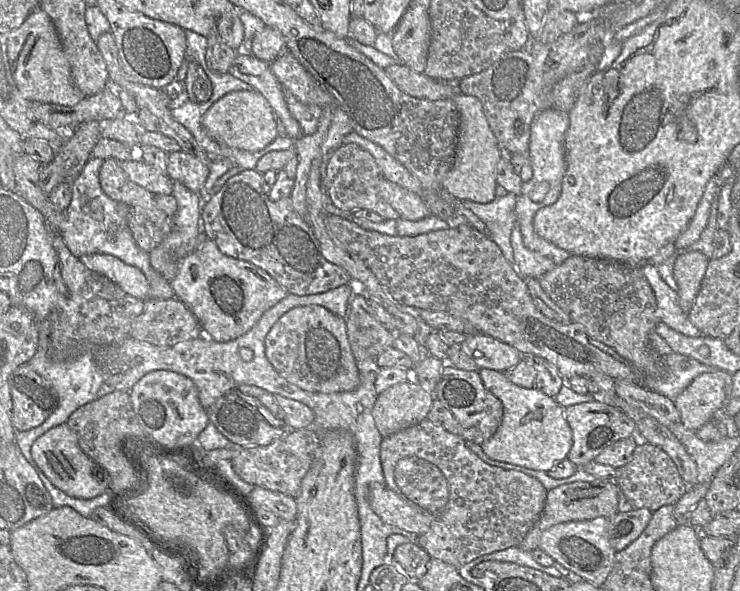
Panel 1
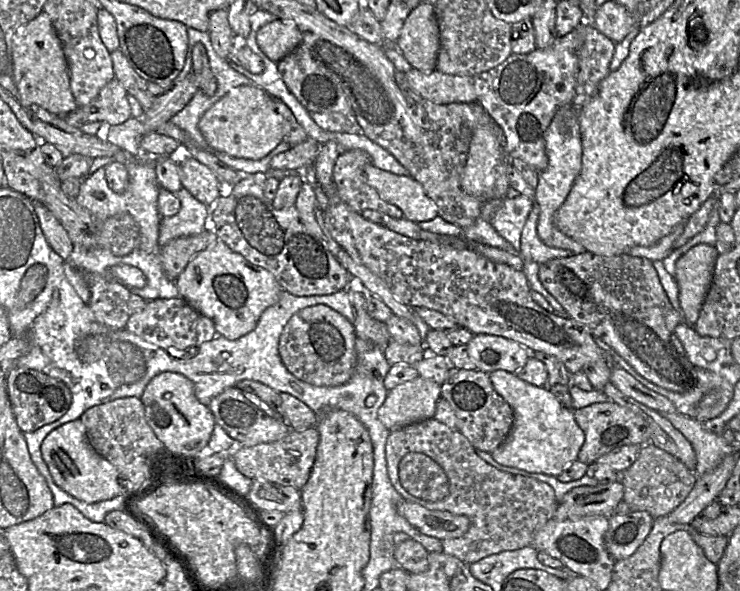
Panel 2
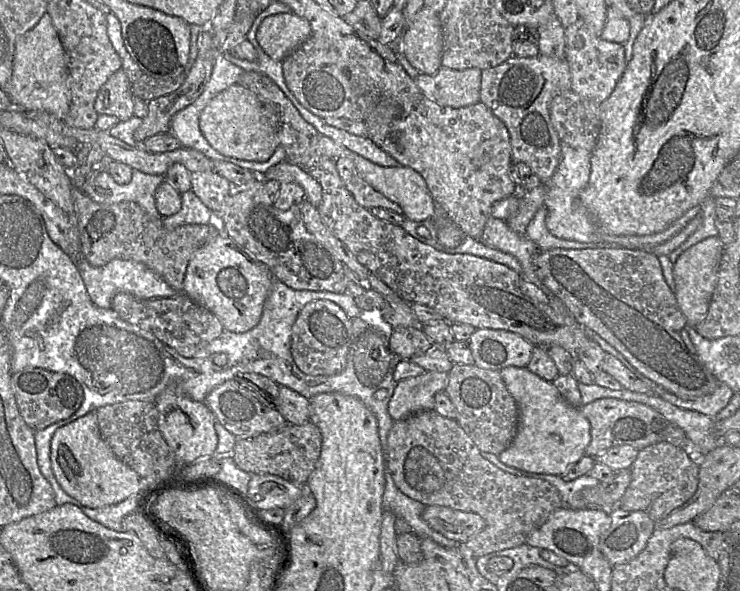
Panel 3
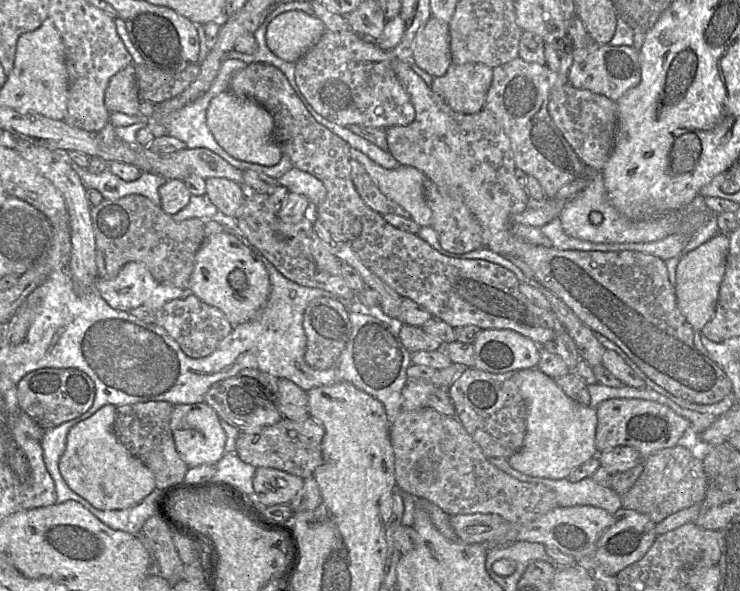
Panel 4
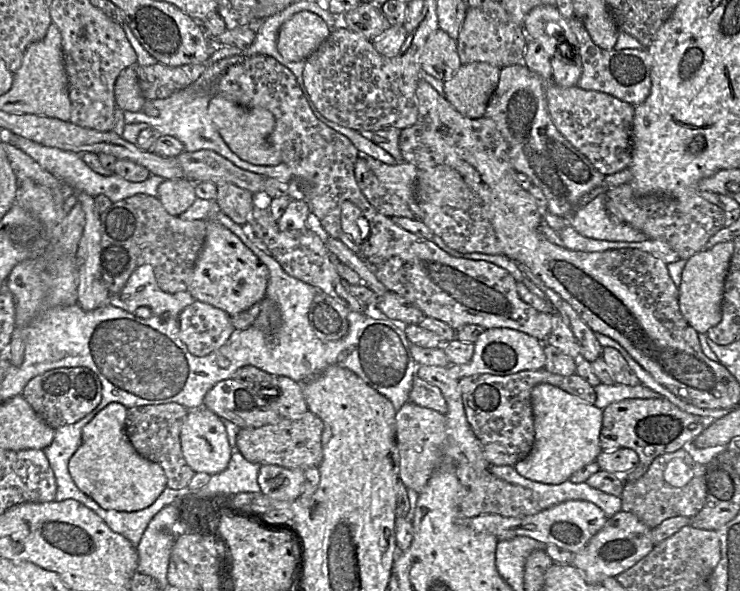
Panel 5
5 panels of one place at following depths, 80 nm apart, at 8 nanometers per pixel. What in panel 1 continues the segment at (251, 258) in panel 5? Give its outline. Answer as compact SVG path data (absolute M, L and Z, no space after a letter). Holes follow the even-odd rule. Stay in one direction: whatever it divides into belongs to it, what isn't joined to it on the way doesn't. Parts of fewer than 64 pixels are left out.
M210 239L183 258L171 285L174 297L194 314L204 335L216 342L229 342L247 333L264 312L289 293L266 271L250 262L226 256Z

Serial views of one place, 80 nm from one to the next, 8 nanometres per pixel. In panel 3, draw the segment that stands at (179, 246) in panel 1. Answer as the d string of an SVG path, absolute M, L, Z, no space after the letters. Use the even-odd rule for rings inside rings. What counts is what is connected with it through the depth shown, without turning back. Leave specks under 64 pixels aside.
M187 191L181 196L182 209L170 217L163 218L163 224L167 230L187 224L215 223L216 213L205 206L193 191Z

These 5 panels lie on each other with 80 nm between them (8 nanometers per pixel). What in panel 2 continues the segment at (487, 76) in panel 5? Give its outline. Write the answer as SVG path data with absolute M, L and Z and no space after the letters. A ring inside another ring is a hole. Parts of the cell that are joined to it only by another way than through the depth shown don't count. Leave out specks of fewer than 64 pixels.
M415 68L405 72L404 76L415 93L433 103L473 103L477 101L474 76L450 75L437 70L425 73Z

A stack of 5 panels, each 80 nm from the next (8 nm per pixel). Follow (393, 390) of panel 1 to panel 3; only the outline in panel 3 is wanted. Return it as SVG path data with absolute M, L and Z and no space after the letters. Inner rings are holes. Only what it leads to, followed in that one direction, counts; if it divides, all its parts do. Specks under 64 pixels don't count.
M427 371L397 383L388 404L393 421L405 419L417 412L434 410L435 395L445 390L449 373Z

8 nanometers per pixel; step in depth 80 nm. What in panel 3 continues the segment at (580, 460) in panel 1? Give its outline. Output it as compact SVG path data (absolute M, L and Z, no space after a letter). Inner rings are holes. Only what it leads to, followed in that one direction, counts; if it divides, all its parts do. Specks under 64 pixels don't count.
M604 398L581 406L579 409L590 422L591 441L585 455L594 458L617 446L628 445L642 449L656 444L662 441L662 431L668 424L659 412L638 402Z

